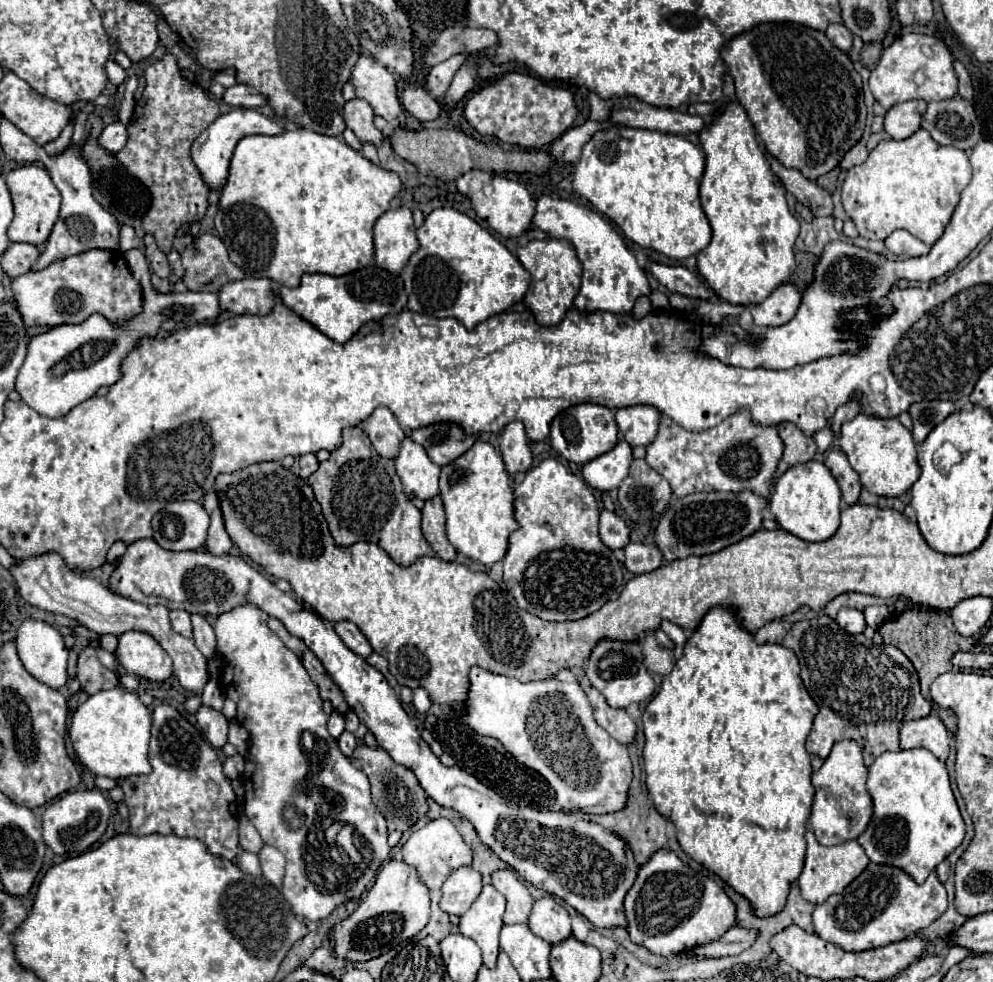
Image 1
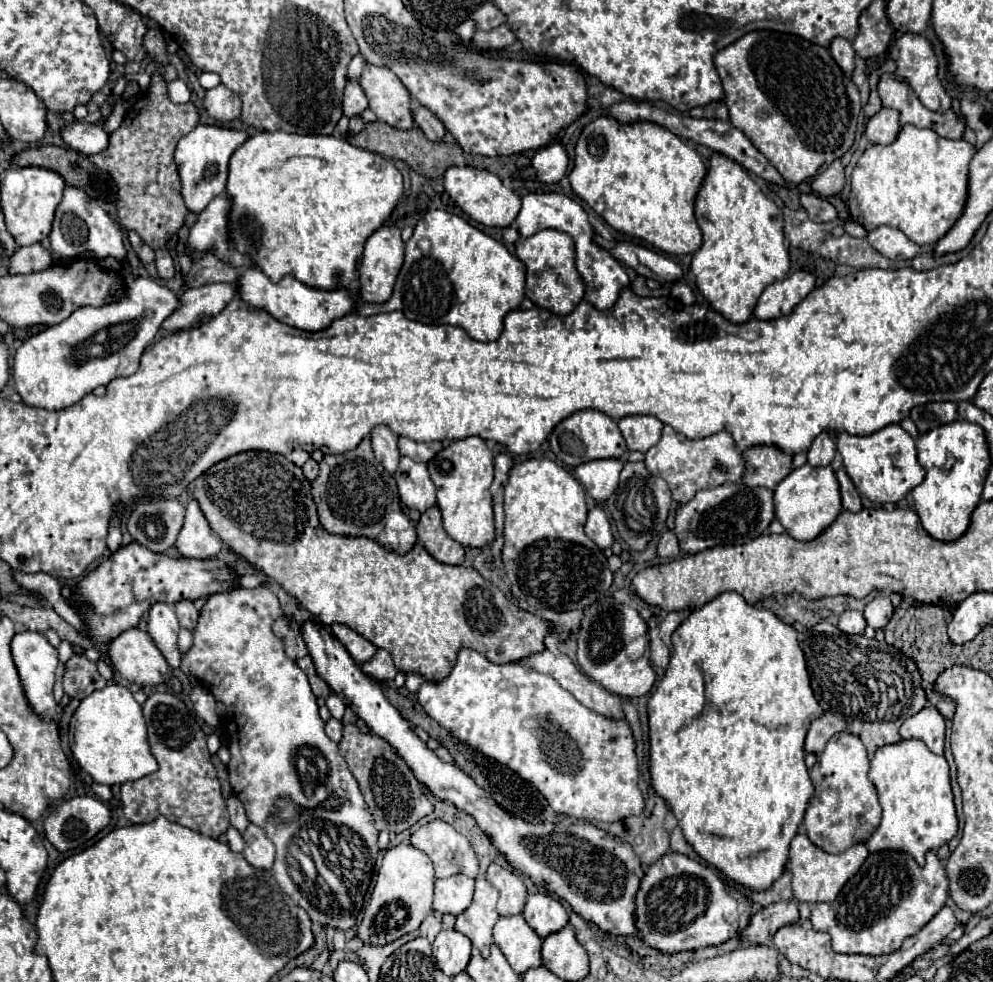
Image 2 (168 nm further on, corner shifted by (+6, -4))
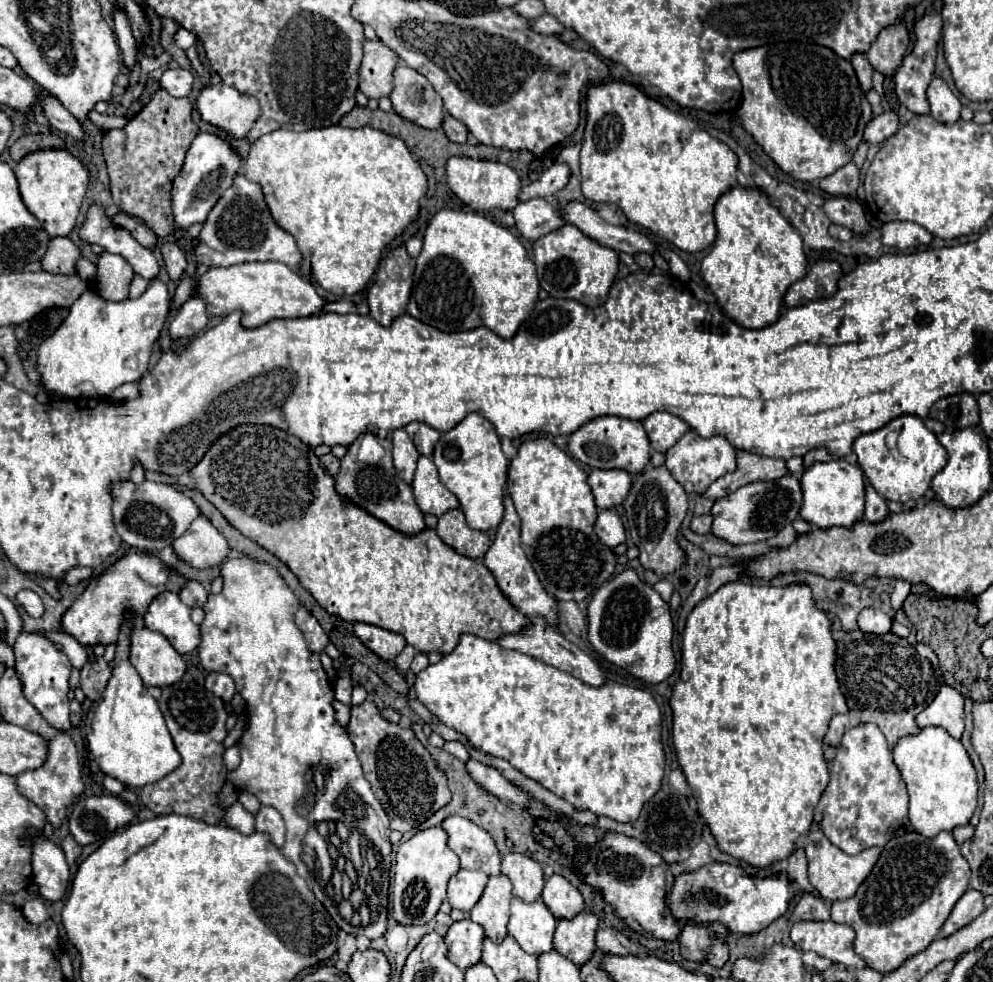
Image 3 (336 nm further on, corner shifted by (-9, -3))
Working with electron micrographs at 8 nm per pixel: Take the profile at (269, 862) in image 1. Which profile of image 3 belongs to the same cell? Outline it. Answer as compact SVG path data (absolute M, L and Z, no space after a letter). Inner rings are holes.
M262 806L256 812L254 818L256 818L256 830L258 832L268 832L270 838L272 838L272 842L278 848L282 848L286 828L284 828L284 820L282 820L280 812L276 812L276 808L272 808L272 806Z

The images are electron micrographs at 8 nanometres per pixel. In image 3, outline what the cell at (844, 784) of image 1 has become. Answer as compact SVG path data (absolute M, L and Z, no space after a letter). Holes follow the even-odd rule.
M876 724L850 728L838 754L828 764L830 782L814 810L814 822L846 854L860 854L870 846L884 846L908 830L908 792L892 760L892 752Z

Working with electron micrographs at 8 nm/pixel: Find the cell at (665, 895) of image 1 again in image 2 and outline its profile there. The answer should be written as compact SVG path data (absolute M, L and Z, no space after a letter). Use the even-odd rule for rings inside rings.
M665 853L643 875L635 895L635 927L641 941L661 953L673 955L699 947L721 945L739 935L749 923L751 903L727 887L713 869L681 855Z

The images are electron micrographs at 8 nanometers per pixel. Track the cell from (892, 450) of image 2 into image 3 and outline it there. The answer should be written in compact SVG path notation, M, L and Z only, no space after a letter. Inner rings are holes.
M906 414L900 418L890 420L884 428L862 434L860 438L856 438L854 442L854 452L858 454L858 464L864 470L868 482L876 488L876 492L880 496L884 496L886 500L894 500L894 502L908 502L908 500L918 500L932 484L932 478L936 476L936 472L940 472L940 468L944 468L944 464L948 462L948 452L946 448L938 442L934 432L924 432L926 426L918 416ZM896 430L898 432L898 440L896 446L900 448L900 454L908 460L898 462L892 458L892 454L888 452L886 444L884 444L884 436Z

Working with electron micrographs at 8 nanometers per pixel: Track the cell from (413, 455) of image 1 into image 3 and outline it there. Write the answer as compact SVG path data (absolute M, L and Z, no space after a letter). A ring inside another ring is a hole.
M420 456L418 460L412 490L416 496L416 504L424 514L442 516L444 512L460 506L458 498L440 482L434 462L426 456Z

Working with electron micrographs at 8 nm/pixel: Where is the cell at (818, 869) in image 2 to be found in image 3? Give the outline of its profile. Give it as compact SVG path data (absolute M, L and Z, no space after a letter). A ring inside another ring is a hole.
M814 828L808 832L806 836L806 856L808 856L808 878L812 882L812 886L820 892L820 896L824 900L846 900L852 898L858 890L858 886L866 880L866 876L872 872L872 866L876 864L878 856L880 856L878 846L866 848L864 852L850 856L846 852L842 852L838 846L830 844L830 840L822 834L820 828Z

